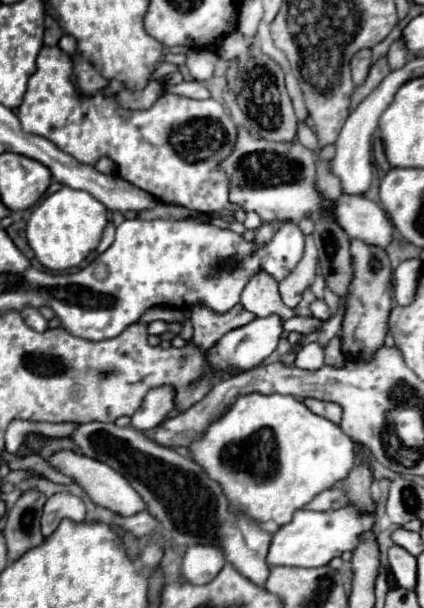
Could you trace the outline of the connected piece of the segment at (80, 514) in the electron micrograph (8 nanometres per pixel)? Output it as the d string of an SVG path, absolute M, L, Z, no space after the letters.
M56 493L52 495L46 505L44 505L44 515L42 515L42 535L48 537L54 533L58 523L62 519L72 519L72 521L84 521L86 507L82 499L70 495L70 493Z

